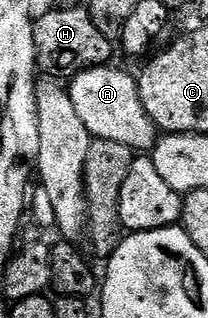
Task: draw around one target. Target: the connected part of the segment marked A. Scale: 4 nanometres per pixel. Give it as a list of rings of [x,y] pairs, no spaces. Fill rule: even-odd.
[[[113,68],[84,69],[72,78],[67,85],[71,103],[75,103],[75,111],[79,119],[83,119],[83,127],[87,127],[94,138],[111,139],[134,151],[152,150],[159,140],[159,130],[139,99],[137,77]]]

